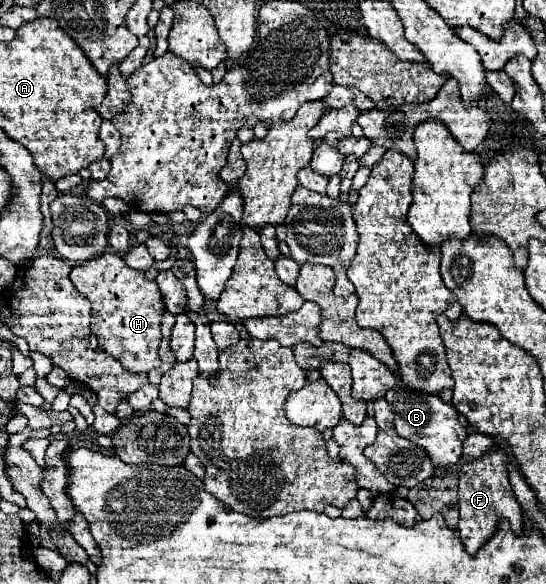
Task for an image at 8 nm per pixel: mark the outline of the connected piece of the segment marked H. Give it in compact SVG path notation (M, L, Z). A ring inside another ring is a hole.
M103 253L89 259L89 263L73 267L71 281L77 291L91 301L91 333L95 333L105 353L113 355L125 369L135 373L161 367L157 349L161 343L159 323L165 313L165 303L155 281L147 279L143 271L127 267L119 253Z

